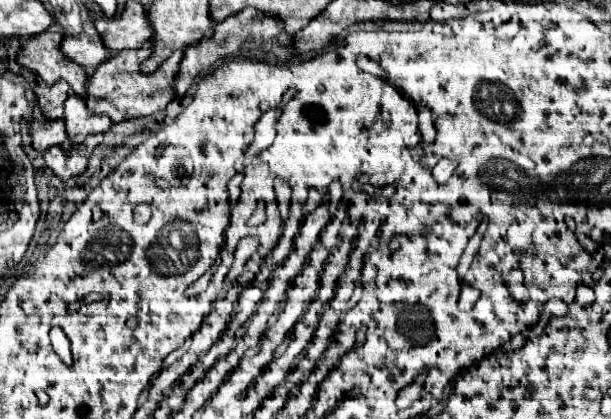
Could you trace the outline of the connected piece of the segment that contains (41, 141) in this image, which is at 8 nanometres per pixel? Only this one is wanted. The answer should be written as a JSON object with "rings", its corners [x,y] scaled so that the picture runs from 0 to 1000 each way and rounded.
{"rings":[[[56,286],[49,320],[52,320],[52,348],[62,363],[75,363],[82,348],[92,344],[98,344],[105,358],[115,358],[115,334],[108,325],[105,286],[88,286],[85,301],[79,286]]]}

